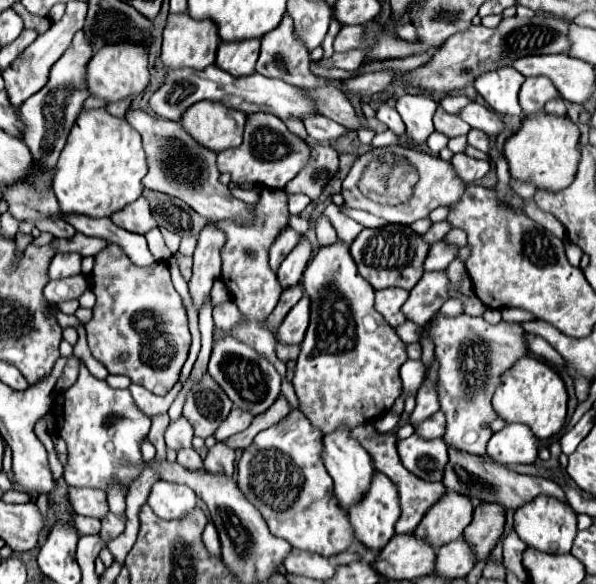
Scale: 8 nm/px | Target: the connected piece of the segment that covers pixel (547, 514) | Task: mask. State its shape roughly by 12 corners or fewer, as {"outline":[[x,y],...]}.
{"outline":[[539,496],[515,512],[515,532],[529,548],[567,554],[577,514]]}

